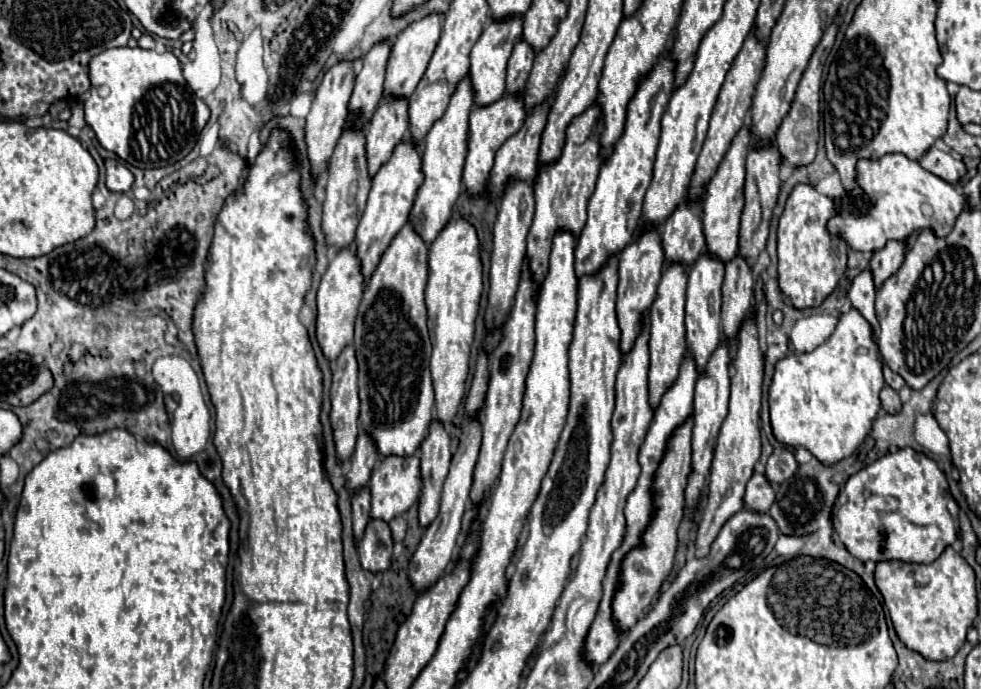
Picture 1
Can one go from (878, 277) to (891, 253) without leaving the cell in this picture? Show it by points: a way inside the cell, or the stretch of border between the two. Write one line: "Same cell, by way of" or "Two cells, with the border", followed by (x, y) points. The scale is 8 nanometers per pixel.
Same cell, by way of (882, 273), (887, 262)

